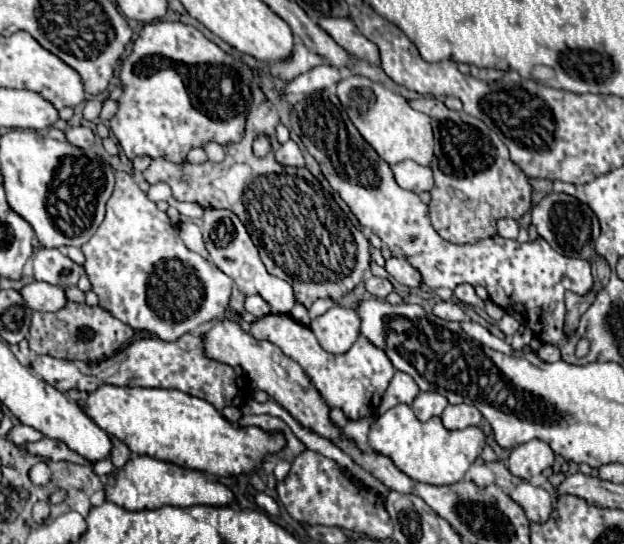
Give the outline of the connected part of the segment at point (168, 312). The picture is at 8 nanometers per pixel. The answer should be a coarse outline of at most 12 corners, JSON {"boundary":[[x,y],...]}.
{"boundary":[[128,173],[82,245],[100,307],[174,341],[230,277]]}

